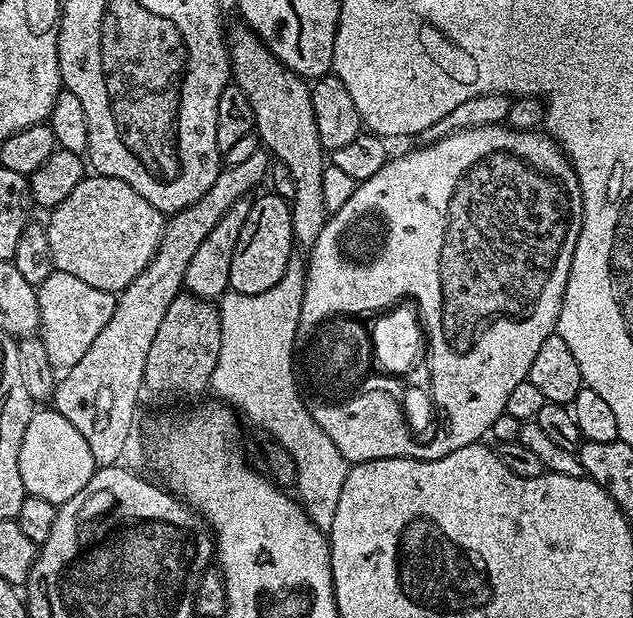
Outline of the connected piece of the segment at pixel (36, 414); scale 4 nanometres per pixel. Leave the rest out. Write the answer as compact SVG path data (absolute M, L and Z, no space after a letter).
M43 407L32 412L26 425L18 454L18 469L27 495L39 497L58 507L75 497L89 483L97 464L85 437L55 408Z

